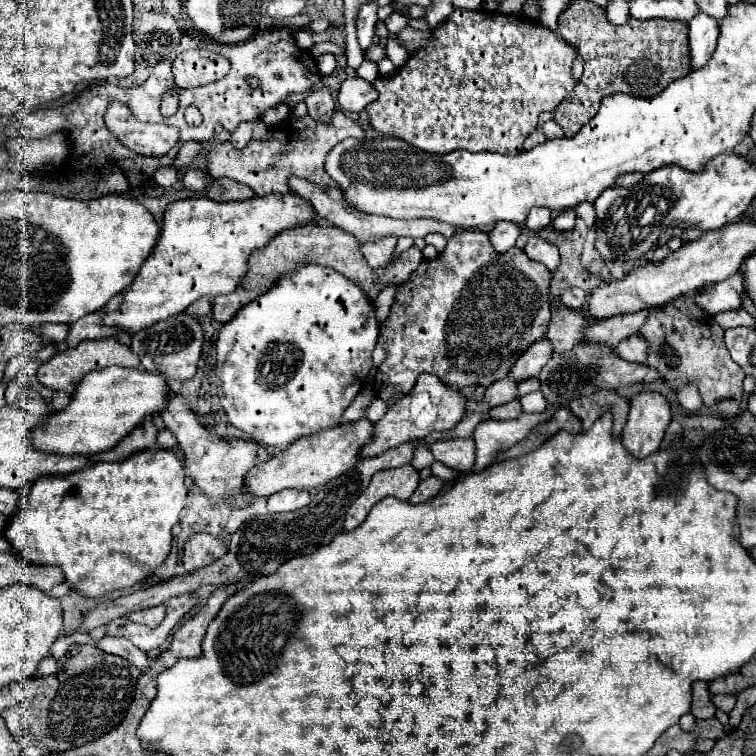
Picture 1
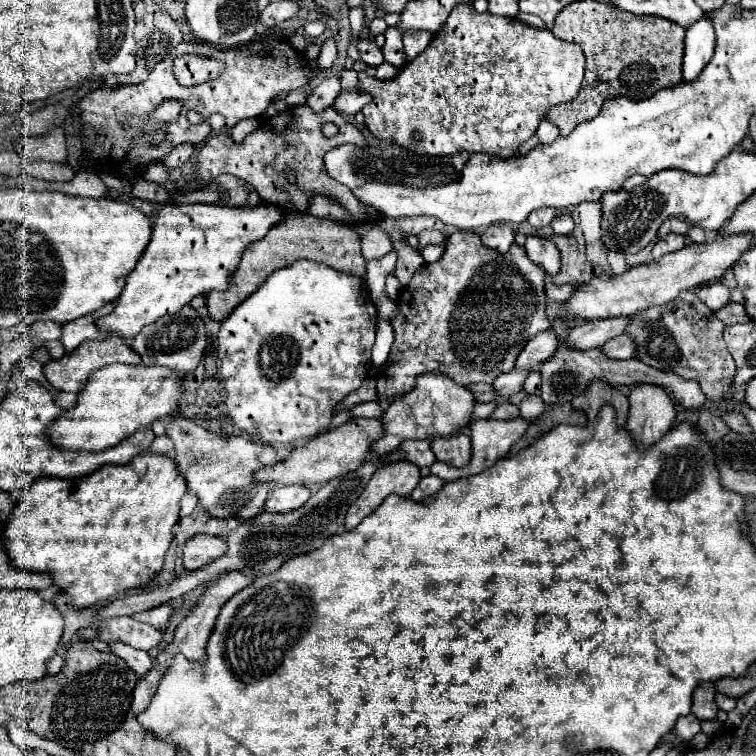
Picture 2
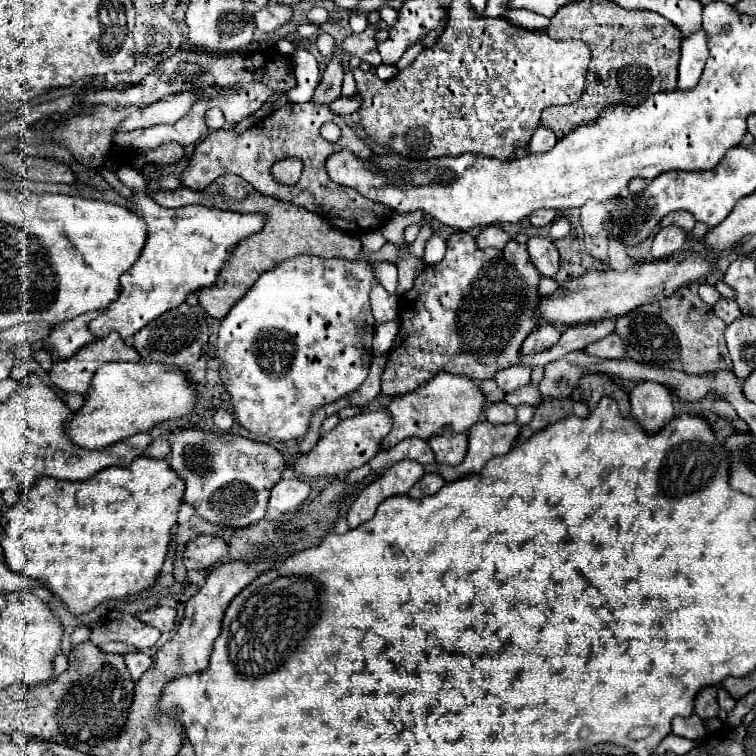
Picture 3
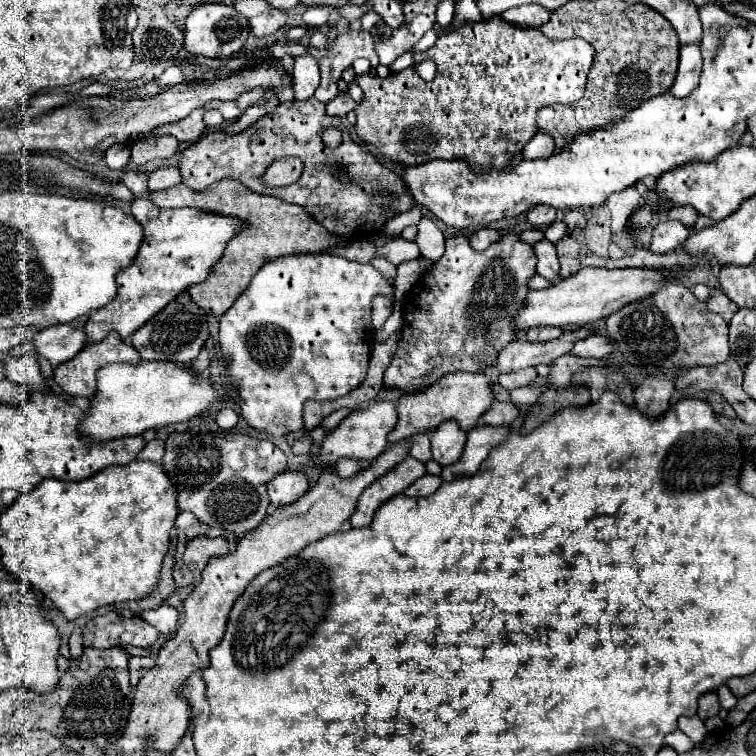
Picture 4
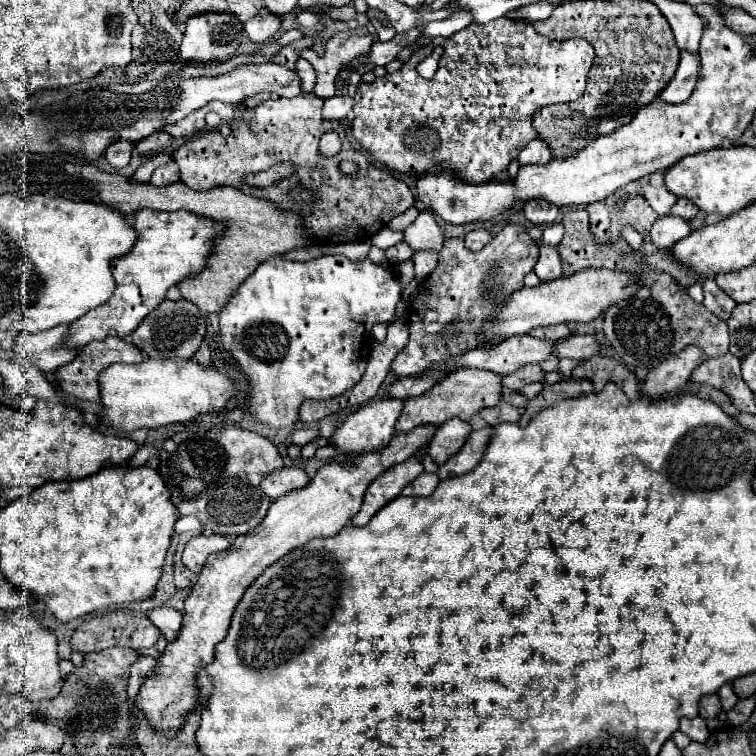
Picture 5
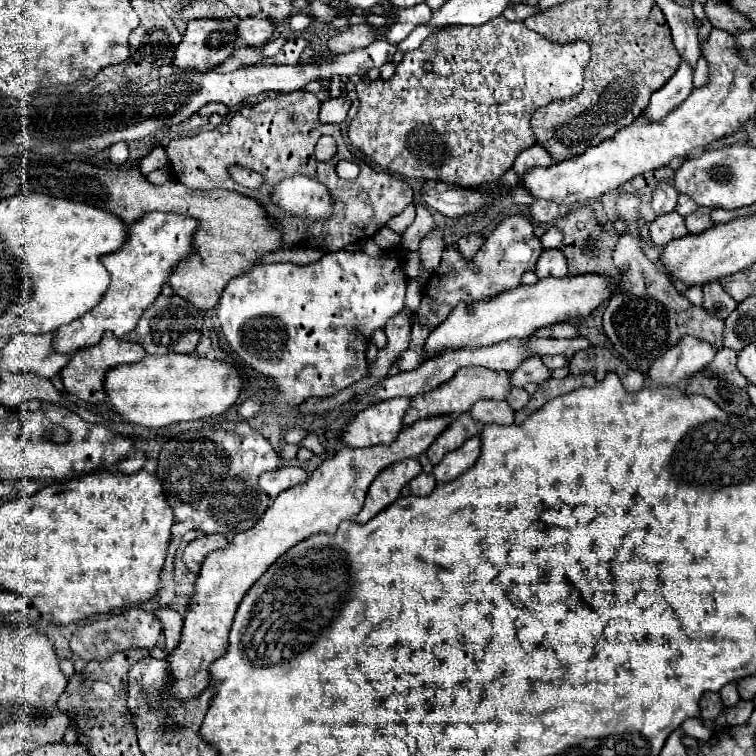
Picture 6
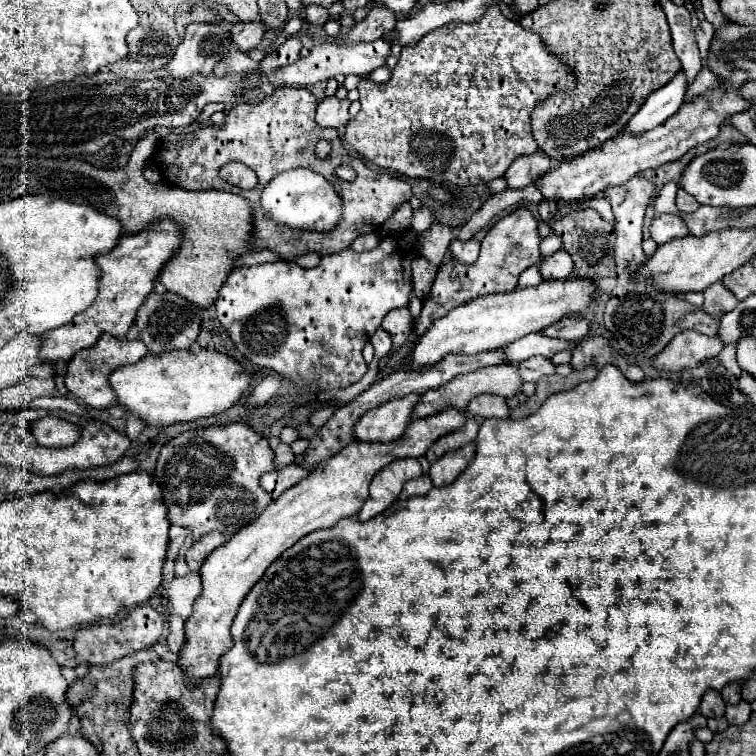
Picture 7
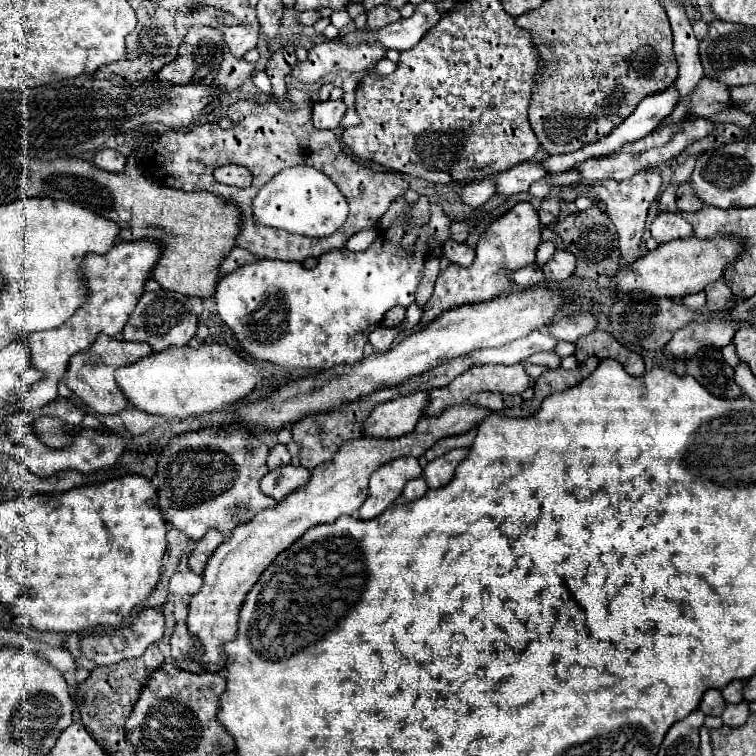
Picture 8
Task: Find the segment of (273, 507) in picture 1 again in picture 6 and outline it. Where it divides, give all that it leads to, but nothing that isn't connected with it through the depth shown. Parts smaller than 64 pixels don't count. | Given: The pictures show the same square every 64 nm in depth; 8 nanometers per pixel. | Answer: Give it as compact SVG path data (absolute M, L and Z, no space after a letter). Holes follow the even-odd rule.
M282 466L278 470L270 470L270 472L264 472L260 476L260 488L270 496L270 498L276 498L280 492L296 486L296 484L302 484L308 480L308 474L306 470L302 470L300 466Z

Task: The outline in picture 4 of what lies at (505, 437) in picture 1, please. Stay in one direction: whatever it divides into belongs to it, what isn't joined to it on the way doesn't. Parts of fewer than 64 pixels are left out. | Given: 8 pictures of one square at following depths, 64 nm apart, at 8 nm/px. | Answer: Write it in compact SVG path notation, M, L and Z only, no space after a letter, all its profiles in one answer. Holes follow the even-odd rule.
M482 426L482 428L472 428L468 432L468 442L466 442L466 448L460 456L458 462L442 468L442 480L450 482L454 478L460 478L460 476L470 476L474 474L480 464L486 460L488 452L498 446L506 436L506 428L494 428L494 426Z

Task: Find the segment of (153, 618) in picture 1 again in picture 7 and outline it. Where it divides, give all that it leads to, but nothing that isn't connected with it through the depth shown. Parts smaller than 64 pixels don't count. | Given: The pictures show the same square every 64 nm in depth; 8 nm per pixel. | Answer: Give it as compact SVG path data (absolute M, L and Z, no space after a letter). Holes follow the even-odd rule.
M170 616L170 634L168 634L168 648L174 654L180 654L186 642L186 632L184 632L184 620L180 616Z

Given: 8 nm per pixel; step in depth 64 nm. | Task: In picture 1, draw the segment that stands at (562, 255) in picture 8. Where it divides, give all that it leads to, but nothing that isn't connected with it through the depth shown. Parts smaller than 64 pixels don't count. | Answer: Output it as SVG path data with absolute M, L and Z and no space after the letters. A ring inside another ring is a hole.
M532 236L528 238L528 244L524 248L524 252L528 254L530 260L534 262L542 262L550 272L554 272L560 266L560 254L558 248L546 240L542 240L540 236Z

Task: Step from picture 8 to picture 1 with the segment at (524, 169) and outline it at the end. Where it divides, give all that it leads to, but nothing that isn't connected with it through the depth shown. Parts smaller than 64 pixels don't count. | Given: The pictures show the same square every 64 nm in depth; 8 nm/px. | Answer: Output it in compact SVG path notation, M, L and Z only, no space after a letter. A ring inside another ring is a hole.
M550 120L550 122L544 122L542 124L542 130L544 130L544 136L546 136L546 140L554 140L554 138L562 138L564 136L564 132L562 132L562 128L554 122L554 120Z

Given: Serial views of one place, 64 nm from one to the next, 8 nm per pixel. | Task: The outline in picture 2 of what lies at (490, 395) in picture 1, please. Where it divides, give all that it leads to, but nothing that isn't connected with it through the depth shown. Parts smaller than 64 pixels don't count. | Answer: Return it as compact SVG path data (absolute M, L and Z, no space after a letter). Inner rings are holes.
M514 368L514 370L510 370L510 372L500 374L492 384L494 384L494 388L498 390L498 394L502 394L502 396L512 396L512 394L516 394L516 392L522 390L526 376L528 376L528 370L518 370L518 368Z

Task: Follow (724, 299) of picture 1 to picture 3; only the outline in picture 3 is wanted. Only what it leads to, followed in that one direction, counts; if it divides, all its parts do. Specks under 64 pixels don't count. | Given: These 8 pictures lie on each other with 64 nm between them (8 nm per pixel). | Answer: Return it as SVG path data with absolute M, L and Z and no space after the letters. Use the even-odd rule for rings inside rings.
M700 284L700 286L698 286L698 296L700 296L706 304L710 304L710 306L720 298L718 290L716 290L714 286L710 286L710 284Z

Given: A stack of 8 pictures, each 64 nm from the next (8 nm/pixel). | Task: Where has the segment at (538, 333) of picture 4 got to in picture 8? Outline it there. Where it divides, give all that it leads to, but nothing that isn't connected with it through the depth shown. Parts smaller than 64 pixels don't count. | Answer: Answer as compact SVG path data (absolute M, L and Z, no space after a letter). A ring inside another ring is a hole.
M576 312L576 314L568 314L556 320L550 326L550 334L558 340L576 342L578 338L596 330L596 324L598 324L598 318L592 312Z

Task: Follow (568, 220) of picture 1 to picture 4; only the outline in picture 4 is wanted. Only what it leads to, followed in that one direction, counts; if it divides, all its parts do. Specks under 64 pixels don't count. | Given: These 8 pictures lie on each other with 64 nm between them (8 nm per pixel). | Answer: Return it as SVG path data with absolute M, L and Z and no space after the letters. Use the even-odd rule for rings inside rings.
M554 222L554 224L550 224L550 226L546 228L546 232L544 232L546 240L552 242L552 244L556 244L564 234L566 234L566 224L564 224L564 222Z

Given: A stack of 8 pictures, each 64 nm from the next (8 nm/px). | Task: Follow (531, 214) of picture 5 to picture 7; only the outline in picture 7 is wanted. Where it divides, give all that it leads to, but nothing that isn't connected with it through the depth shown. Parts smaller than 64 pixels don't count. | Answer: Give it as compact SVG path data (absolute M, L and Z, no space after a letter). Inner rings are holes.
M542 200L538 206L538 218L542 222L552 222L556 218L556 212L558 212L558 206L554 200Z

